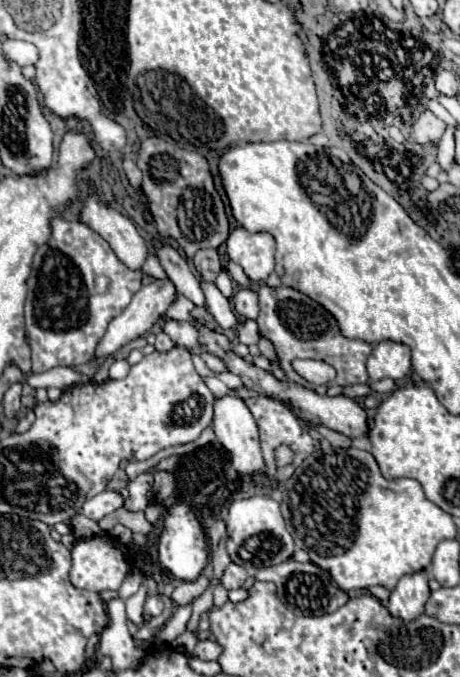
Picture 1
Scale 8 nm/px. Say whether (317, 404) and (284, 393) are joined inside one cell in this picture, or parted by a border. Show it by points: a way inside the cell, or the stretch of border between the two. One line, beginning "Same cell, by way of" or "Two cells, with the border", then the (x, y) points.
Same cell, by way of (301, 402)

